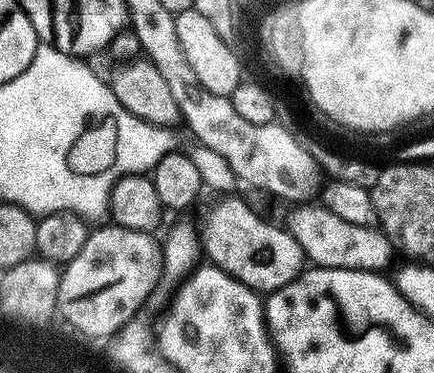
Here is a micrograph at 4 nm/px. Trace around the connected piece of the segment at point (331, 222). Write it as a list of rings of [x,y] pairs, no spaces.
[[[327,205],[300,206],[286,221],[294,240],[302,244],[304,257],[313,267],[326,270],[370,270],[387,271],[392,262],[392,242],[380,231],[380,228],[350,224],[342,220]]]

